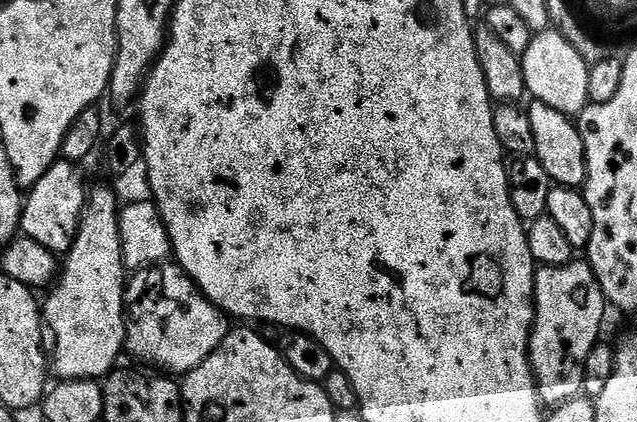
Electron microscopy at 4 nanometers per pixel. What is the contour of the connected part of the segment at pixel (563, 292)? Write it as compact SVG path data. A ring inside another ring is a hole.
M571 262L564 266L539 267L534 273L534 331L530 334L530 371L538 386L538 396L543 405L557 406L583 395L584 362L599 343L602 319L606 316L608 301L600 290L600 282L589 263Z

